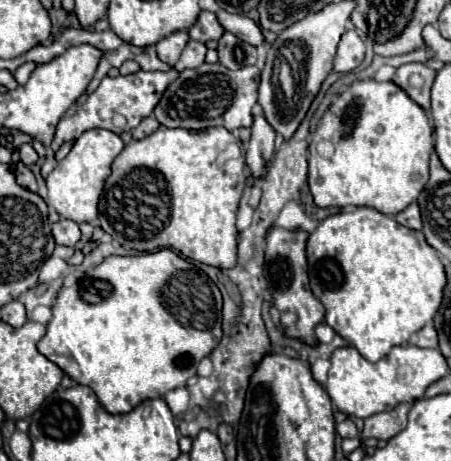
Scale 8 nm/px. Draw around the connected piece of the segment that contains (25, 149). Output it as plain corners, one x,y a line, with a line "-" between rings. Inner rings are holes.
22,144
22,146
20,146
20,160
22,160
26,166
32,166
32,164
38,160
38,154
36,154
36,150
32,148
32,144

